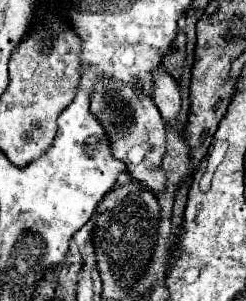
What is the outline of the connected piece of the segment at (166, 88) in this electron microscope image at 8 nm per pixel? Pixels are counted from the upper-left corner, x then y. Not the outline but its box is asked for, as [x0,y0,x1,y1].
[153,66,181,126]

